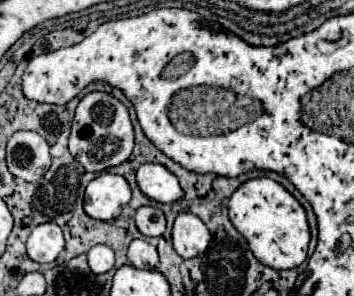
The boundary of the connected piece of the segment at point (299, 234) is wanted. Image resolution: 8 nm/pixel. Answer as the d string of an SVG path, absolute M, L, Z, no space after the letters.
M254 178L242 184L228 200L228 212L234 228L246 238L252 254L264 266L274 270L296 268L306 260L310 228L300 202L278 182L270 178Z

